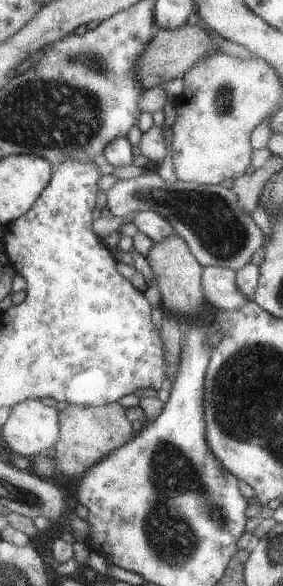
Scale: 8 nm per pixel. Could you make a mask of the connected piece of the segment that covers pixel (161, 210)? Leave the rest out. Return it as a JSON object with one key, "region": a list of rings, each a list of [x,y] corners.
{"region":[[[144,169],[142,174],[131,180],[118,179],[106,192],[107,207],[112,216],[124,216],[128,212],[135,210],[152,211],[168,220],[174,227],[175,234],[181,236],[188,245],[194,258],[205,266],[215,266],[220,268],[232,269],[236,272],[245,264],[250,263],[252,255],[262,246],[264,246],[264,232],[254,223],[252,215],[244,212],[238,206],[236,194],[232,189],[226,188],[220,184],[203,185],[194,181],[176,181],[168,182],[154,172]]]}

